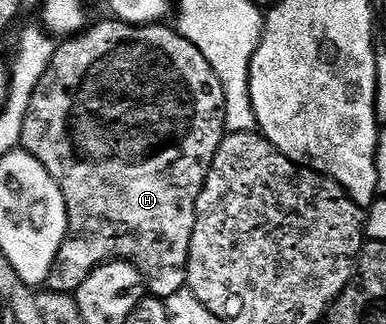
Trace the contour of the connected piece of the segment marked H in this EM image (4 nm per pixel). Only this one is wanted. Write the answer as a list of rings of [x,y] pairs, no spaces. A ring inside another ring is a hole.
[[[108,19],[98,25],[90,24],[84,31],[62,40],[54,48],[53,58],[43,71],[43,79],[39,79],[39,87],[35,87],[35,95],[31,95],[31,107],[27,107],[27,119],[23,119],[23,135],[20,148],[35,155],[43,167],[59,183],[59,191],[63,191],[63,199],[69,216],[69,232],[65,242],[59,247],[59,255],[49,272],[47,288],[56,293],[76,294],[79,287],[98,267],[108,261],[128,261],[140,271],[145,278],[148,292],[162,299],[175,295],[175,291],[186,288],[187,270],[189,268],[189,252],[191,251],[191,235],[195,231],[197,204],[203,191],[203,183],[209,174],[211,163],[215,159],[215,151],[219,151],[219,143],[225,136],[225,96],[223,83],[219,83],[219,75],[203,59],[203,51],[195,47],[168,24],[132,25],[131,23]]]

